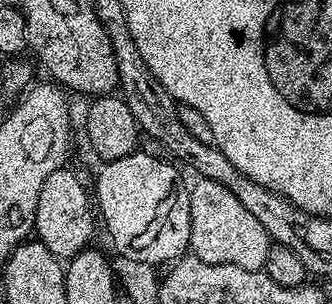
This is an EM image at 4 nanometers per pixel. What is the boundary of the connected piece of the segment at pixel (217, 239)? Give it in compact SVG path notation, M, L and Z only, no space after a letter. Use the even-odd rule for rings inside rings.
M199 178L191 191L190 253L205 260L205 264L237 264L237 268L261 270L273 244L261 224L229 192L208 178Z

